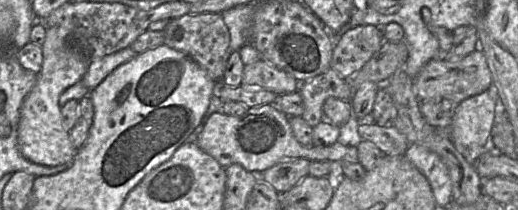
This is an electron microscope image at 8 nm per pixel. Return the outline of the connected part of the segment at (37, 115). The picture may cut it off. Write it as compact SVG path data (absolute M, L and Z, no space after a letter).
M53 26L46 30L42 51L41 71L37 74L36 84L21 106L18 146L21 154L29 161L54 167L72 163L78 151L72 143L70 132L62 122L59 97L68 87L83 79L90 61L72 46L70 33L60 26Z

